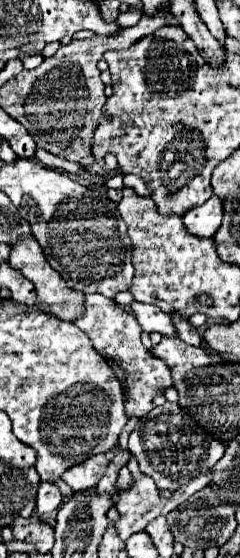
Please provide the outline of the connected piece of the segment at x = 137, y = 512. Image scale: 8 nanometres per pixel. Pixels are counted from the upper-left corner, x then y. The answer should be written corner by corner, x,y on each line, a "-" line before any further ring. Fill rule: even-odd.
132,455
126,466
134,476
134,486
128,492
122,492
116,502
120,520
114,526
122,540
126,540
134,532
144,530
152,518
172,512
172,508
180,506
188,500
188,496
192,496
190,486
184,484
180,490
174,492
170,500
164,500
160,498
156,484
150,478
142,476
138,462

